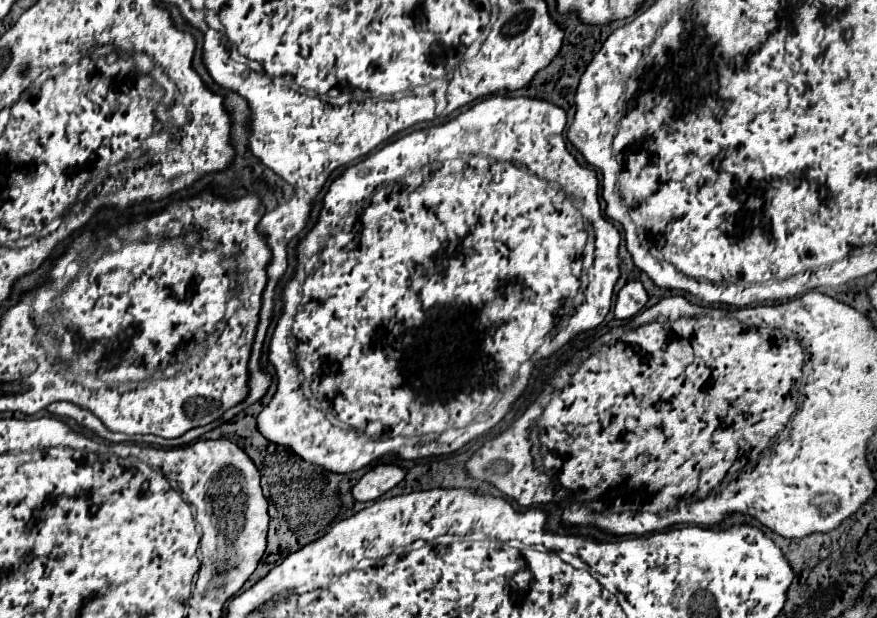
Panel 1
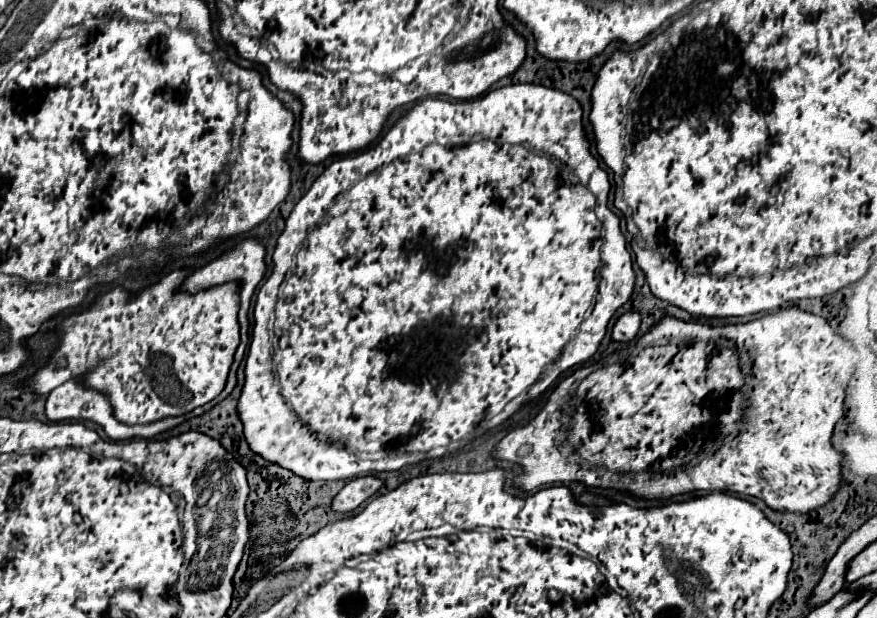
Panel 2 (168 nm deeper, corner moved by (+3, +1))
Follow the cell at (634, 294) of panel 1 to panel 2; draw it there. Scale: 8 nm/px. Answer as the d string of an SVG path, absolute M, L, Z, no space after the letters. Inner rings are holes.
M635 311L623 313L617 319L615 327L613 327L613 341L617 341L617 343L629 343L631 339L635 339L635 335L639 331L639 325L641 325L639 313L635 313Z

